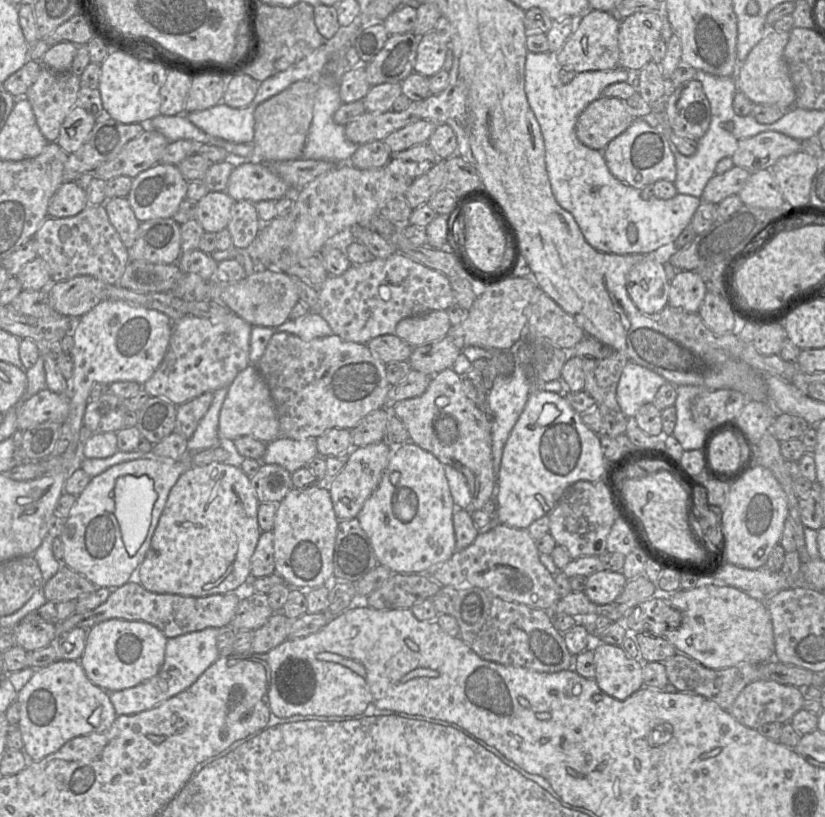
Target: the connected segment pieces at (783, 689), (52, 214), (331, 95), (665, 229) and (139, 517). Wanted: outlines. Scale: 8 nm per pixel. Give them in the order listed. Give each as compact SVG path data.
M755 680L739 693L732 707L727 711L742 725L757 730L767 723L789 722L794 714L802 709L804 701L803 689L799 687L770 680Z
M74 181L63 183L48 203L49 218L67 218L79 214L88 206L85 189Z
M338 83L323 85L318 90L312 123L301 158L326 160L337 166L348 163L360 145L346 137L345 125L334 122L334 114L342 104Z
M528 51L526 54L524 90L543 136L546 169L555 199L562 208L573 215L586 241L600 252L618 255L648 254L659 247L672 244L690 223L702 203L701 198L677 193L668 200L654 196L649 200L642 199L641 189L636 189L613 176L603 152L582 144L575 133L576 121L581 112L598 99L606 87L619 82L632 82L633 72L622 68L579 72L568 84L564 84L559 78L560 68L555 53Z
M121 476L114 487L114 514L127 553L132 556L144 542L157 493L148 476Z

